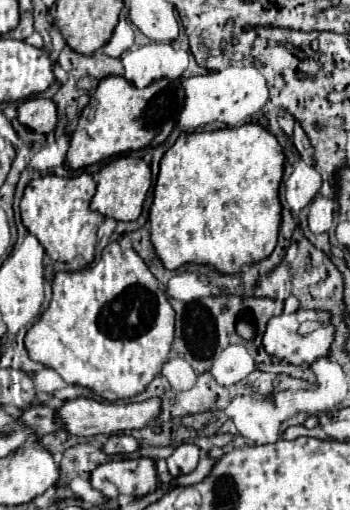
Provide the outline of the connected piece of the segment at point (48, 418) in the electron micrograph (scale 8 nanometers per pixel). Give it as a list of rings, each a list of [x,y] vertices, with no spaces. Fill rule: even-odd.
[[[42,404],[26,408],[20,422],[30,424],[42,436],[58,430],[58,422],[54,422],[54,410],[50,410],[48,406],[42,406]]]

